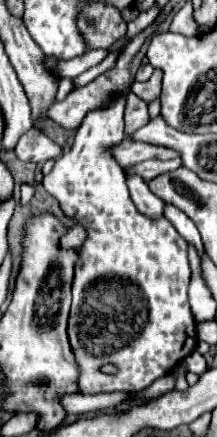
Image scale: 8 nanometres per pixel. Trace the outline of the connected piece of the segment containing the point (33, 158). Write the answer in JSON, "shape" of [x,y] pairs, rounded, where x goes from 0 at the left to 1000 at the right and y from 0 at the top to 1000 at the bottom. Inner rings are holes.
{"shape":[[[147,288],[129,307],[111,307],[74,334],[74,357],[101,371],[212,371],[276,352],[276,334],[258,334],[175,288]]]}

